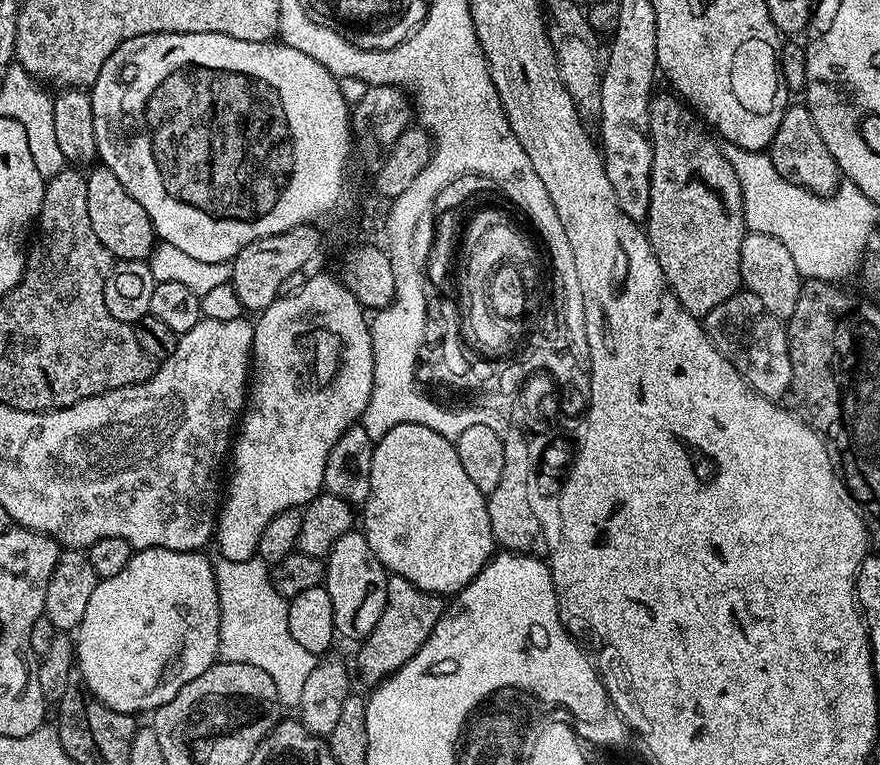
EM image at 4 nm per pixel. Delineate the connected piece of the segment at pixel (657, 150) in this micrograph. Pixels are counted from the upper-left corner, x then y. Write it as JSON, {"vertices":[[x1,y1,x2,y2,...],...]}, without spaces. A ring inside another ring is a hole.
{"vertices":[[653,95,650,106,652,165,646,231,654,258,658,258,658,266,662,266,662,274,670,290,690,315,702,318,714,310,714,306,722,306,726,298,742,288,740,263,742,242,746,235,742,186,738,186,738,174,734,174,734,166,726,162,723,147,717,143,700,117,679,96,667,95]]}

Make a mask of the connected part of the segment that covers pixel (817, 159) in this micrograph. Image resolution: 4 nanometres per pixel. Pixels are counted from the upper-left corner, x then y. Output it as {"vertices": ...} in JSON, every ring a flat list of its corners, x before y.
{"vertices":[[793,103,782,114,778,134,774,134,770,145,770,155,774,170,778,170,786,182,794,182,794,186,819,196,831,196,842,182,838,162,834,162,830,150,826,150,826,142,822,142,822,134,818,134,818,126,814,126,814,118,803,103]]}

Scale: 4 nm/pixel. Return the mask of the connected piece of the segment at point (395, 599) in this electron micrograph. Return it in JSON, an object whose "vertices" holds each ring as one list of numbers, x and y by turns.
{"vertices":[[389,575,386,586,386,610,382,610,382,618,378,618,378,626,374,626,374,630,370,630,370,634,359,641,357,648,360,649,356,652,356,668,354,664,355,675,357,672,368,686,381,684,388,676,393,676,399,668,406,666,406,662,410,662,410,658,414,658,414,654,418,654,418,650,422,650,434,626,438,626,438,618,442,618,445,607,445,601,441,597,414,586,414,582,406,582,406,578]]}

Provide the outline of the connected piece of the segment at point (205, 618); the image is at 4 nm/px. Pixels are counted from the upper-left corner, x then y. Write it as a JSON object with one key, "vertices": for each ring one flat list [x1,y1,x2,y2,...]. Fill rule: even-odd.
{"vertices":[[141,548,133,551,130,562,126,562,126,567,119,574,114,574,114,578,97,579,94,594,90,594,90,602,86,605,86,614,82,614,80,627,74,632,75,663,78,665,79,675,84,677,85,688,106,706,129,714,151,713,166,702,170,702,170,698,174,698,174,694,178,694,178,690,182,690,186,682,194,682,198,674,206,674,206,670,210,670,210,666,217,663,220,655,220,607,216,569,213,561,211,559,208,561,204,555,203,551,183,552,166,548]]}

